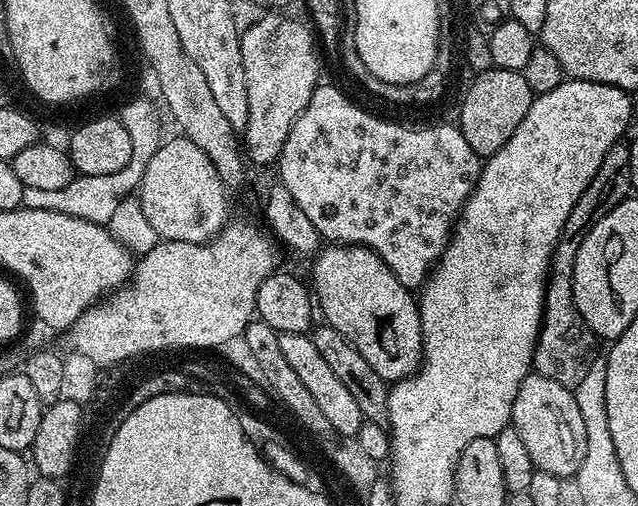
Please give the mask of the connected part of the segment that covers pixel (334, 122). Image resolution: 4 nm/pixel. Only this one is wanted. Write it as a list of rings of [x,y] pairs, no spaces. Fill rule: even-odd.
[[[321,83],[314,90],[306,110],[302,110],[294,122],[286,146],[282,146],[278,180],[290,190],[302,214],[314,222],[314,230],[318,230],[325,241],[361,244],[363,248],[377,252],[402,286],[416,290],[440,261],[456,221],[460,219],[460,211],[478,182],[481,167],[482,157],[470,150],[470,142],[462,138],[455,123],[436,124],[433,128],[407,128],[359,108],[342,89]]]

